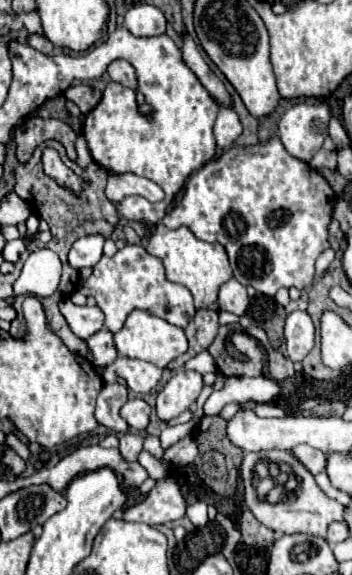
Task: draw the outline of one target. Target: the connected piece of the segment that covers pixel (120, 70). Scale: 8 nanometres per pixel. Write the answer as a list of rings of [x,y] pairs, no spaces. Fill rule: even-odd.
[[[116,60],[116,62],[110,62],[108,64],[108,76],[114,80],[114,82],[120,82],[128,88],[136,88],[136,74],[134,74],[134,68],[126,62],[126,60]]]

